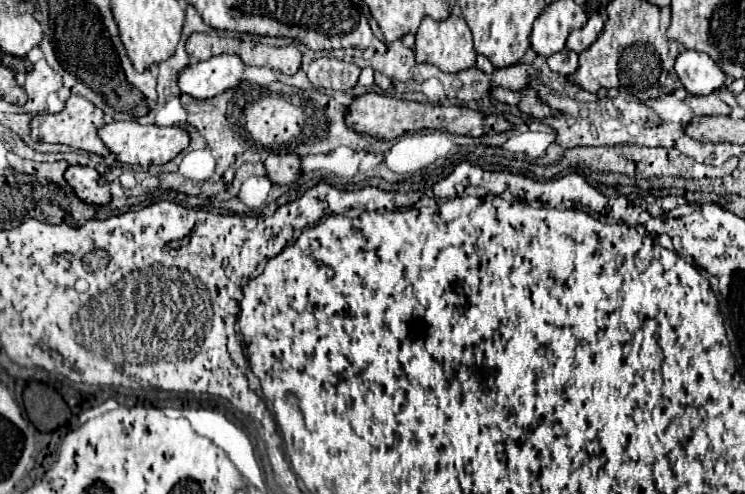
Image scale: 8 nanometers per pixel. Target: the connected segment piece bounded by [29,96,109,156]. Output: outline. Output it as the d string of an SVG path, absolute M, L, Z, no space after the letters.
M71 96L65 102L65 108L57 114L37 114L31 118L29 126L31 126L31 138L39 140L39 142L53 142L53 144L67 144L71 148L77 150L85 150L85 152L93 152L93 154L101 154L107 156L109 150L103 146L103 142L97 136L97 128L103 126L103 112L93 106L89 100L85 100L83 96Z

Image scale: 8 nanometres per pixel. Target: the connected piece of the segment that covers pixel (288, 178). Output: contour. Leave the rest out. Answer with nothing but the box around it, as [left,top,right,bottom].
[265,154,301,184]

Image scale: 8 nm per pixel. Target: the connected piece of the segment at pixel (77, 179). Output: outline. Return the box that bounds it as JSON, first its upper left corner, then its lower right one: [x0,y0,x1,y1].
[65,166,111,206]

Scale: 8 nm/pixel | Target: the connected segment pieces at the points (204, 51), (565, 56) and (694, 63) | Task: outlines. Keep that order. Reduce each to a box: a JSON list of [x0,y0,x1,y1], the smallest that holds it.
[[185,34,211,60],[547,50,578,76],[675,50,725,96]]

